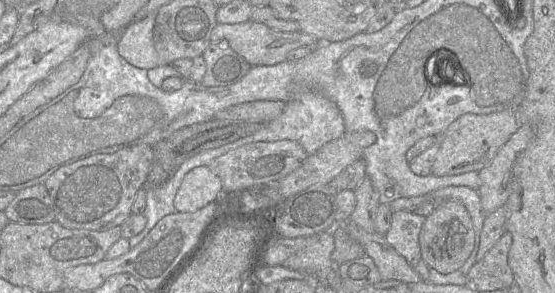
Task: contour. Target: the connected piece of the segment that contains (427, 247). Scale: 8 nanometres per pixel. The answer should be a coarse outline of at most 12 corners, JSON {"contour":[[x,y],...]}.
{"contour":[[457,201],[425,217],[421,259],[441,274],[459,270],[475,240]]}

